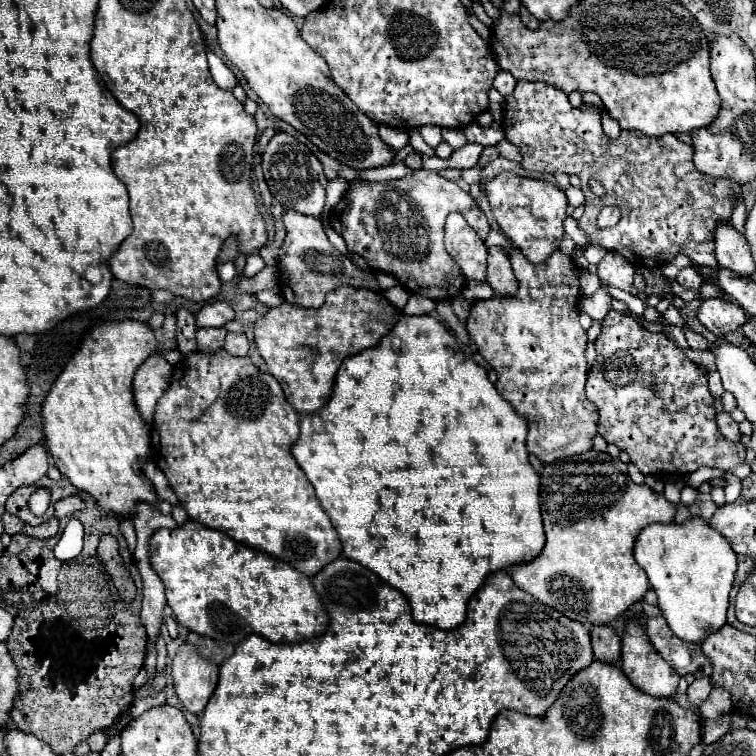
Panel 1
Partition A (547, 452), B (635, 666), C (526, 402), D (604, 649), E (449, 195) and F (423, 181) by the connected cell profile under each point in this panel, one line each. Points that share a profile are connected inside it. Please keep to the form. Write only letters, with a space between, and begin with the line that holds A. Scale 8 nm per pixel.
A C
B
D
E F

